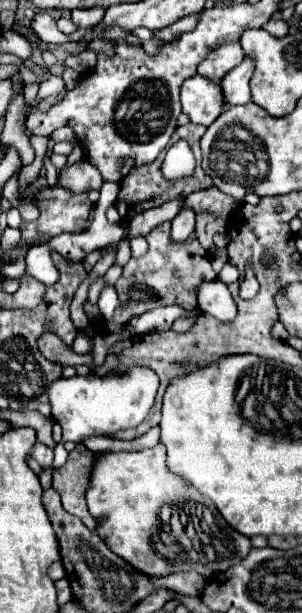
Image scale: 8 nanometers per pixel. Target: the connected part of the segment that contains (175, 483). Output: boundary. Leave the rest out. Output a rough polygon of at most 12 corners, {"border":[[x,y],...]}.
{"border":[[163,444],[95,454],[87,506],[99,538],[149,578],[223,572],[153,550],[159,510],[189,490]]}

